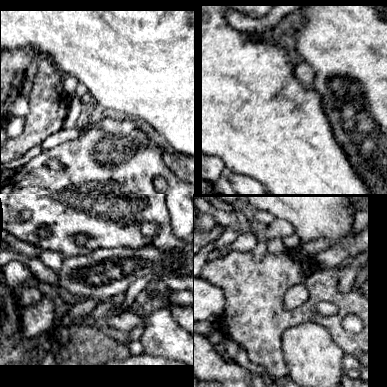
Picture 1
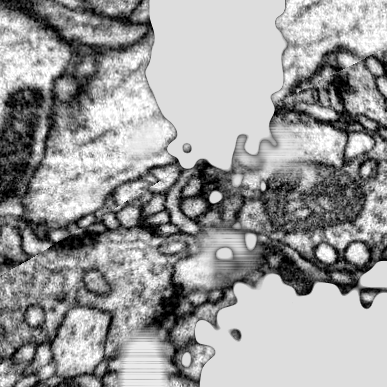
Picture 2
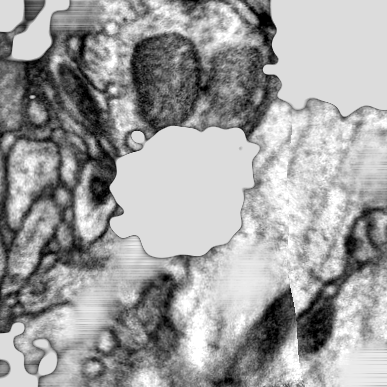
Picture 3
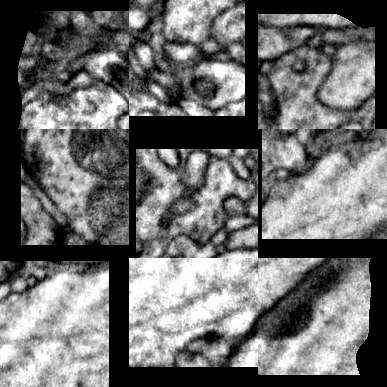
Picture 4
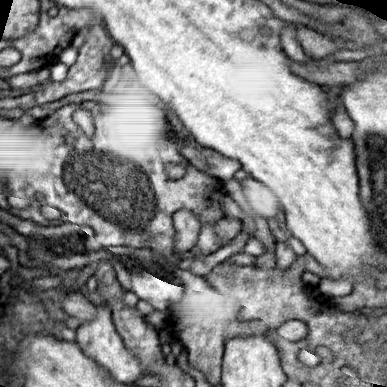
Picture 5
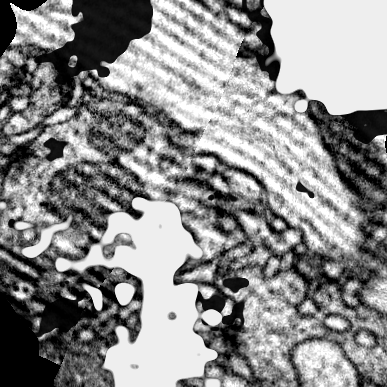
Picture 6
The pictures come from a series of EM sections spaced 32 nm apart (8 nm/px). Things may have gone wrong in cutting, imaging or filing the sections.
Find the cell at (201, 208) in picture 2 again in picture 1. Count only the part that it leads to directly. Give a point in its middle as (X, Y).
(204, 224)

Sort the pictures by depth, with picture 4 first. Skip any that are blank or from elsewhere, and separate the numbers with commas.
4, 3, 6, 1, 5, 2

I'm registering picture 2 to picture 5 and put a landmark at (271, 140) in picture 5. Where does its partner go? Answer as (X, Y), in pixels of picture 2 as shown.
(127, 137)

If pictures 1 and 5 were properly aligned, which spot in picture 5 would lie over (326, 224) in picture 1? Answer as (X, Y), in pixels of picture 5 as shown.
(352, 274)

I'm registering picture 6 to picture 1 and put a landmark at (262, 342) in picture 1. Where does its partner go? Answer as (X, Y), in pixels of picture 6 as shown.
(269, 356)

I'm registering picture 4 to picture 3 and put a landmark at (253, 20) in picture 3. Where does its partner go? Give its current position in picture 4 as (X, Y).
(63, 219)

